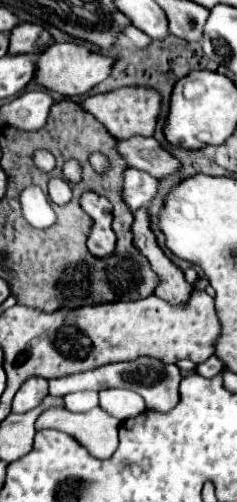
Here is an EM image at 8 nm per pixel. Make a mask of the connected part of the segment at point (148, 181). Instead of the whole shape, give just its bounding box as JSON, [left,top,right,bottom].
[121,169,157,211]

